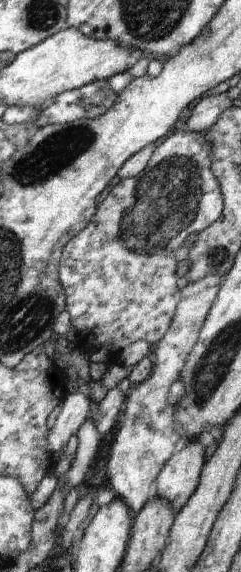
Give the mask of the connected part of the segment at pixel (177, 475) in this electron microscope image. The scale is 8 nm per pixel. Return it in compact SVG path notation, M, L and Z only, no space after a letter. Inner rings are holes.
M188 440L179 447L162 467L155 480L155 494L166 500L174 514L188 502L199 482L205 449L196 440Z

